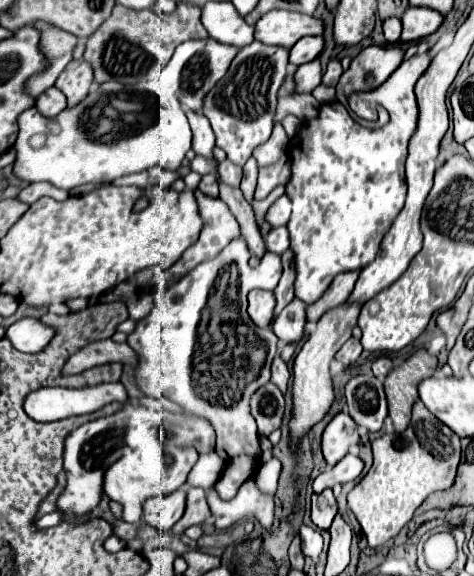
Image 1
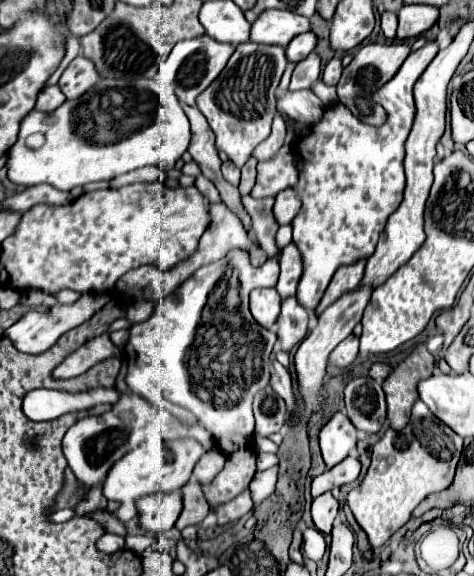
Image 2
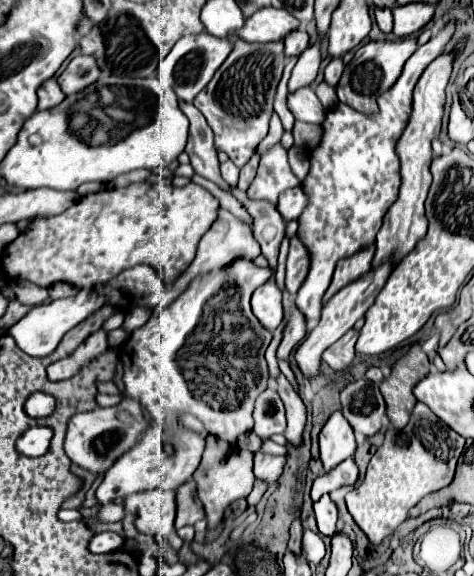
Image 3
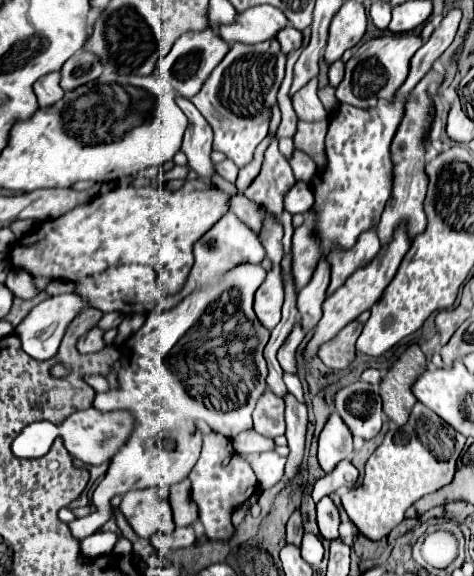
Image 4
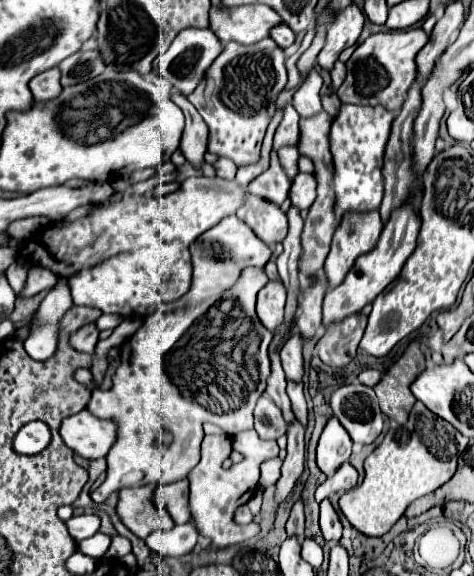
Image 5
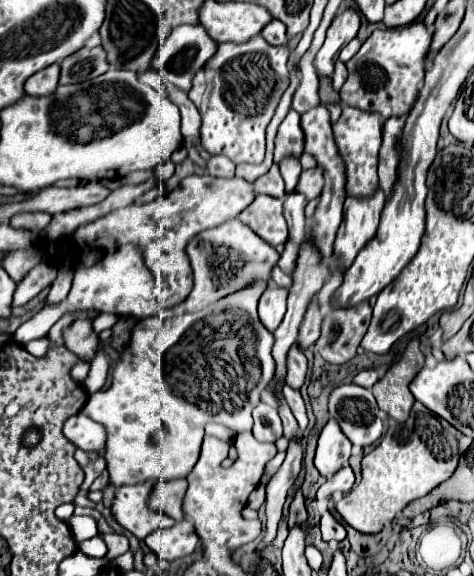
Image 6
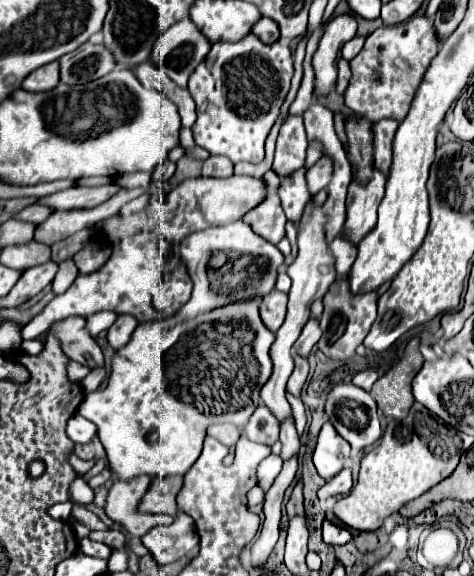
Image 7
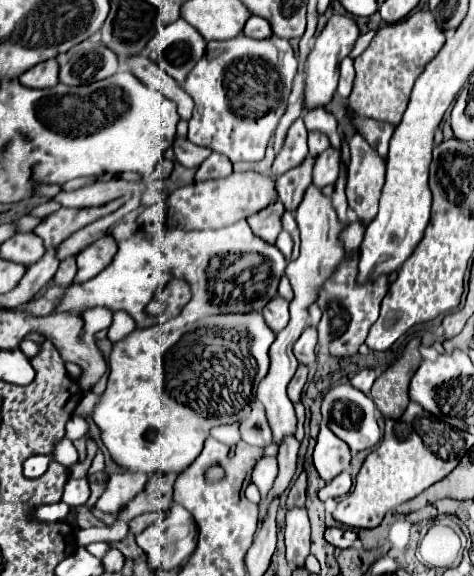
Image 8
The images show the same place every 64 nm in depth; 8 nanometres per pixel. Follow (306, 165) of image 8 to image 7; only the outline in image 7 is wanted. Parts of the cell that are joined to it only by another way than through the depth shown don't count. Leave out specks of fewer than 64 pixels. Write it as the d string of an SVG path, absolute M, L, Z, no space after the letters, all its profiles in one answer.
M304 168L292 172L290 176L282 178L282 186L278 188L278 196L282 200L282 208L284 214L290 222L294 222L296 226L300 224L300 216L304 212L304 206L310 200L308 188L306 188L306 180L304 180Z

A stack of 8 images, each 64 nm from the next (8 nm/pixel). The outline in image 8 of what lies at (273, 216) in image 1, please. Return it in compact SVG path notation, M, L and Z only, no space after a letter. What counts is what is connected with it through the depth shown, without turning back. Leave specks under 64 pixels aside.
M334 148L324 150L316 158L316 168L312 170L312 184L316 184L318 188L334 184L338 178L338 166L340 166L340 152L336 152Z

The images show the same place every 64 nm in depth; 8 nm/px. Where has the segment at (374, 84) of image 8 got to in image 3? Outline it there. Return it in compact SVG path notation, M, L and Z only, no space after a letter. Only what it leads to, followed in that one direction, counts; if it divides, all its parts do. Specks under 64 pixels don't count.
M404 38L404 40L386 40L386 42L368 42L362 48L356 50L352 62L344 68L344 74L338 82L338 100L354 108L356 112L374 114L378 110L376 98L386 92L400 76L404 62L414 54L416 40Z

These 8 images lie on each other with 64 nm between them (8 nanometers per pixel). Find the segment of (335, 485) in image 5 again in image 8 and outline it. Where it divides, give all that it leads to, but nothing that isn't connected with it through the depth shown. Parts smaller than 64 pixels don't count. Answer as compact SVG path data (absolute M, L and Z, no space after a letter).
M344 470L342 474L338 474L334 480L330 480L320 492L318 492L318 498L320 500L328 500L328 498L338 498L338 496L344 496L352 486L352 478L350 478L350 472Z

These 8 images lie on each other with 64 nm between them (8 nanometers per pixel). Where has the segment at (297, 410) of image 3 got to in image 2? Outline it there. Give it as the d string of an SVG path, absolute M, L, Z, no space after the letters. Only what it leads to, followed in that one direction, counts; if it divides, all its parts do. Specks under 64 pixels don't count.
M274 360L272 366L274 366L274 372L272 372L272 378L270 378L270 386L286 400L288 408L292 410L294 408L294 402L296 402L294 392L292 392L292 378L290 378L288 370L278 360Z

